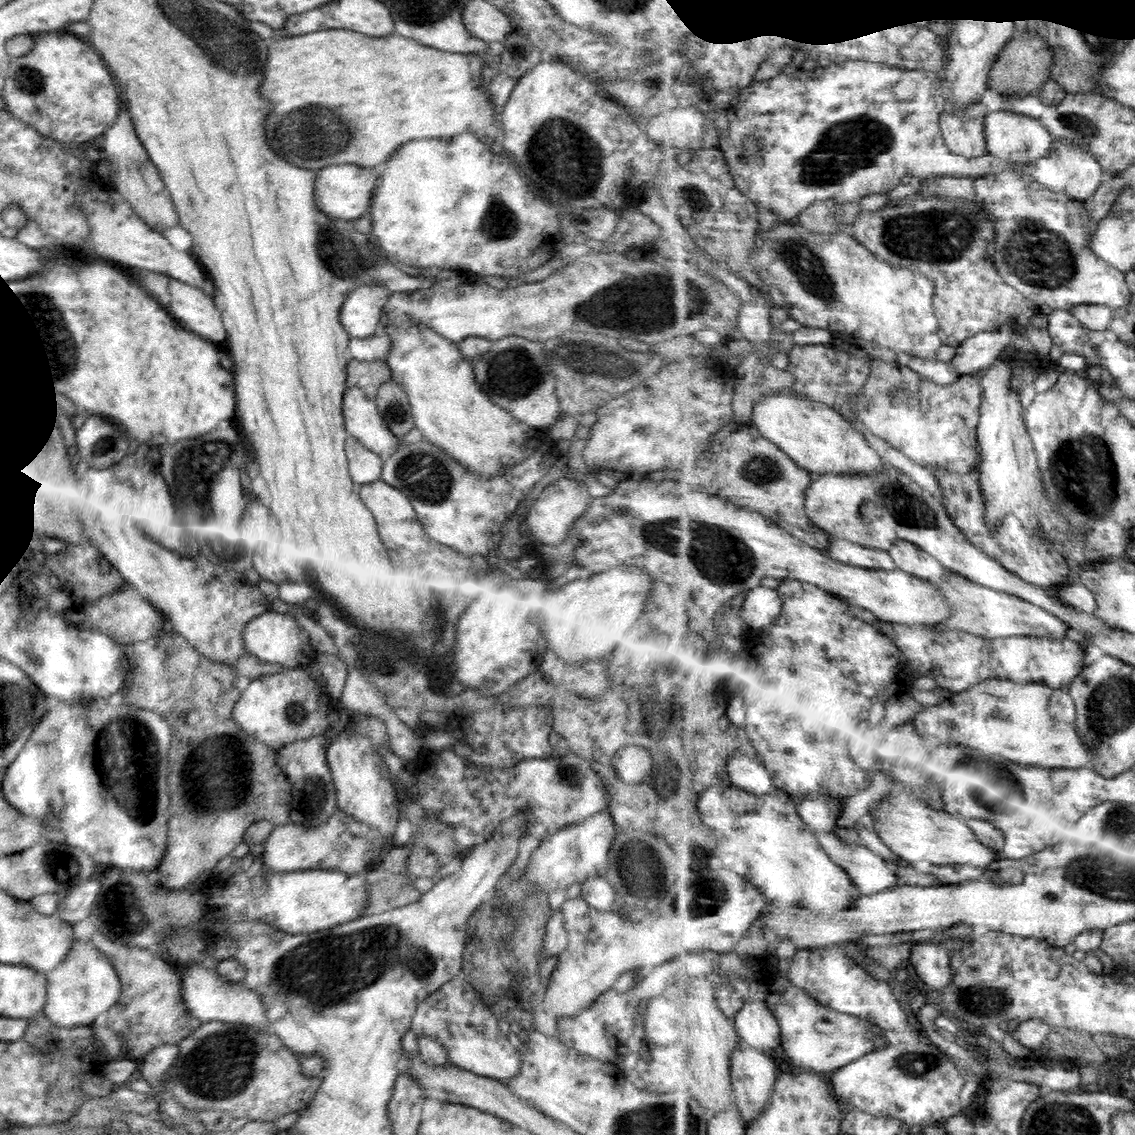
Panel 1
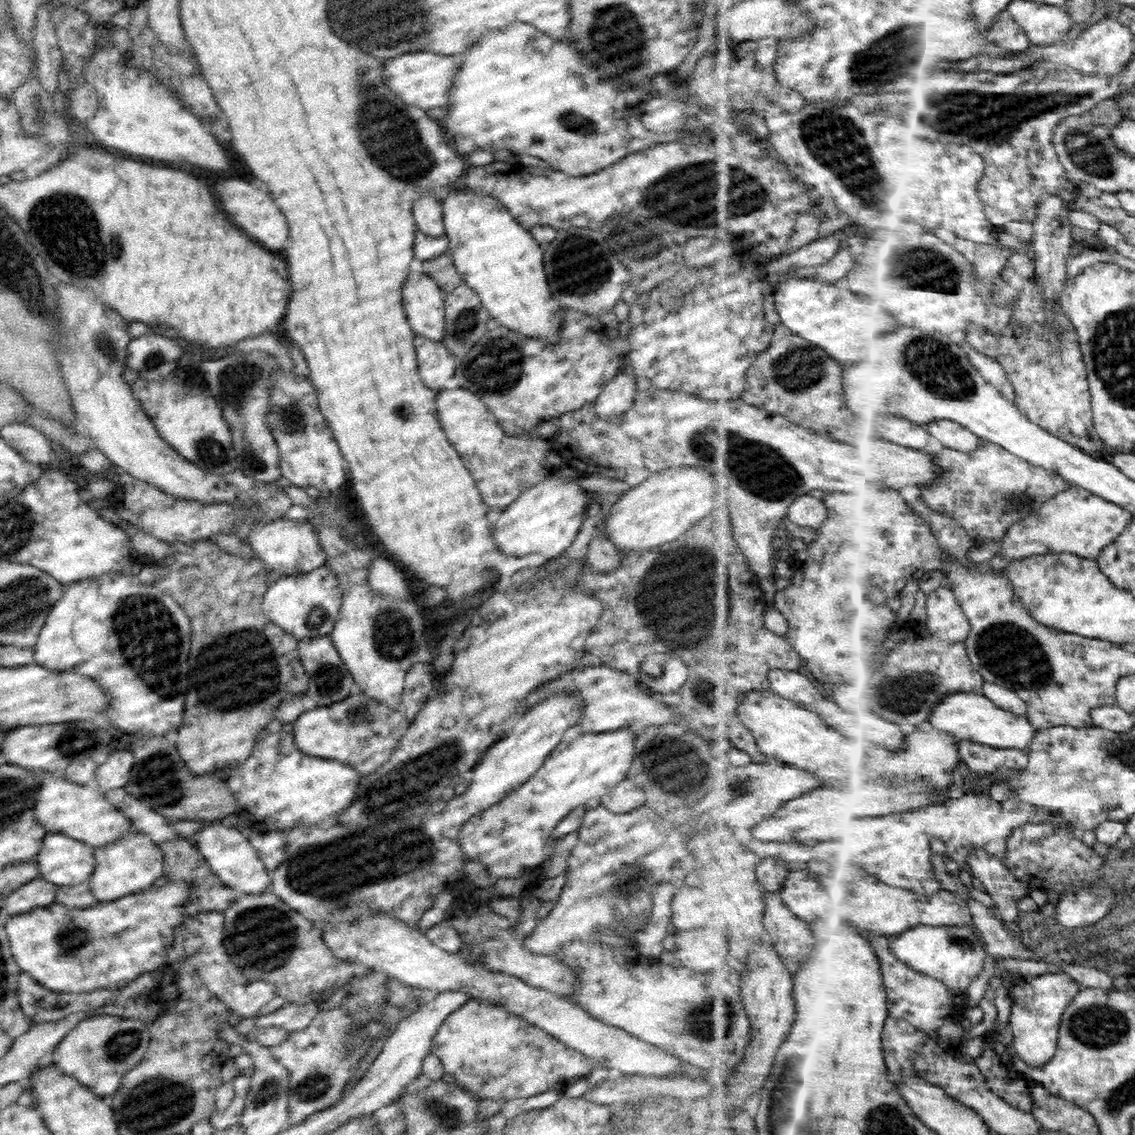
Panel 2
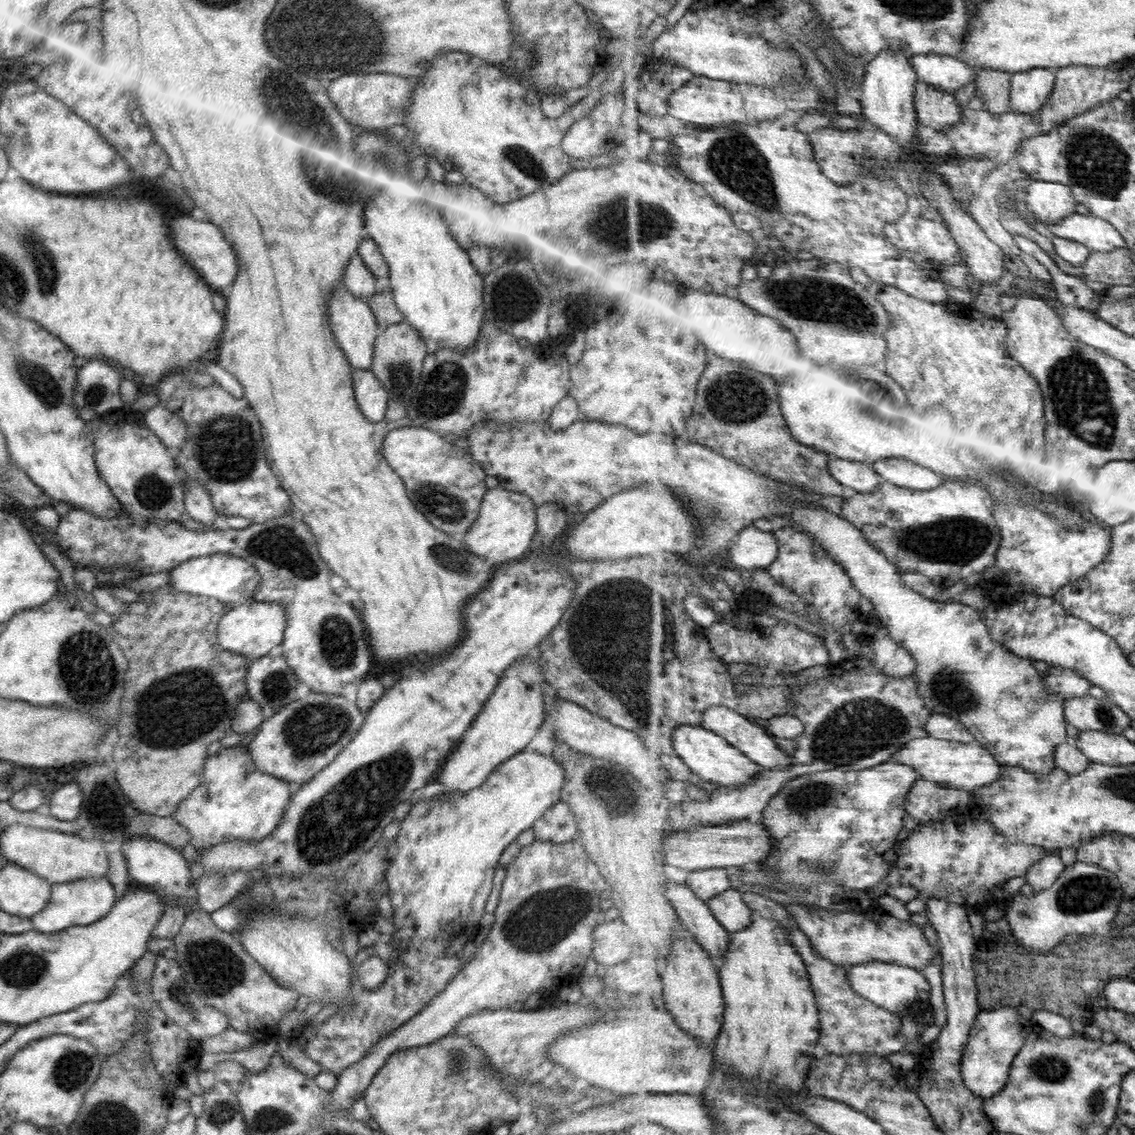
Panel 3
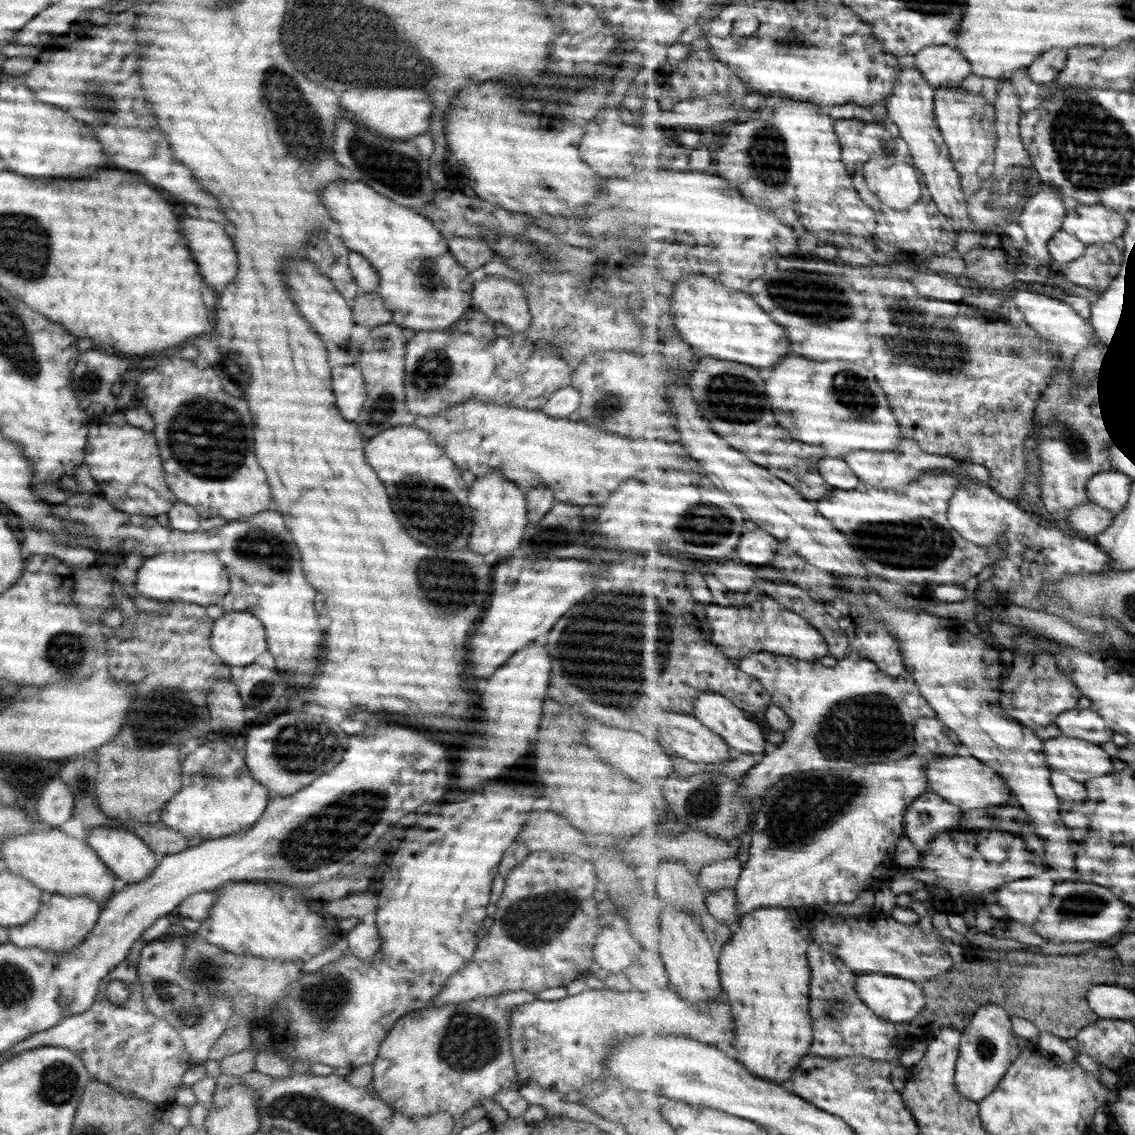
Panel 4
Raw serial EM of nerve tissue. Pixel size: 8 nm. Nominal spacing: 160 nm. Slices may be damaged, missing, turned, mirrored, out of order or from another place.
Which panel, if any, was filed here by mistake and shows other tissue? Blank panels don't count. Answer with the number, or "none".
none

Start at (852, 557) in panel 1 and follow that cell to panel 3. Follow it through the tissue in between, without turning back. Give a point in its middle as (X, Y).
(859, 476)

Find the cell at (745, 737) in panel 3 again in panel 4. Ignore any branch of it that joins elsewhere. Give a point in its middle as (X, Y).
(718, 712)

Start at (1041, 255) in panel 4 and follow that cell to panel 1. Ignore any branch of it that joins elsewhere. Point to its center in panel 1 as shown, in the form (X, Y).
(1120, 238)

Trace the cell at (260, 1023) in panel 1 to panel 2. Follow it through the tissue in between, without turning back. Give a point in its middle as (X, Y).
(232, 860)

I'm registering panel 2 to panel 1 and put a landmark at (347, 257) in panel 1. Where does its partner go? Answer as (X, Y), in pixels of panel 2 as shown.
(408, 149)

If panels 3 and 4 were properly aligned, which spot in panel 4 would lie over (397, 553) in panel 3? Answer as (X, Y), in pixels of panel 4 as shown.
(379, 566)

